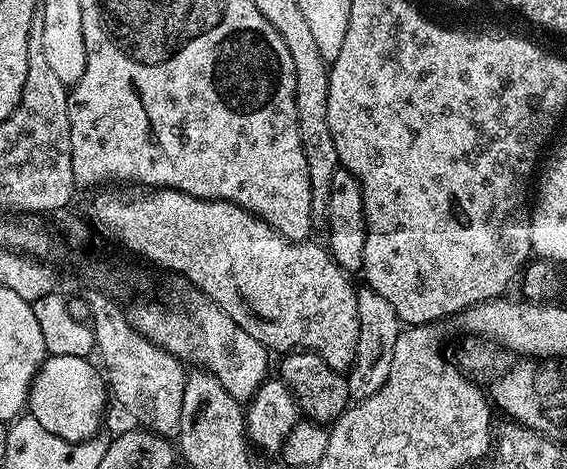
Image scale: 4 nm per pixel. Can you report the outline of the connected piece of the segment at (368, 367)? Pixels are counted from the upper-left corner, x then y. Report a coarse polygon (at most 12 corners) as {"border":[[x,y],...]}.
{"border":[[367,285],[356,288],[359,337],[350,400],[379,393],[401,318]]}

